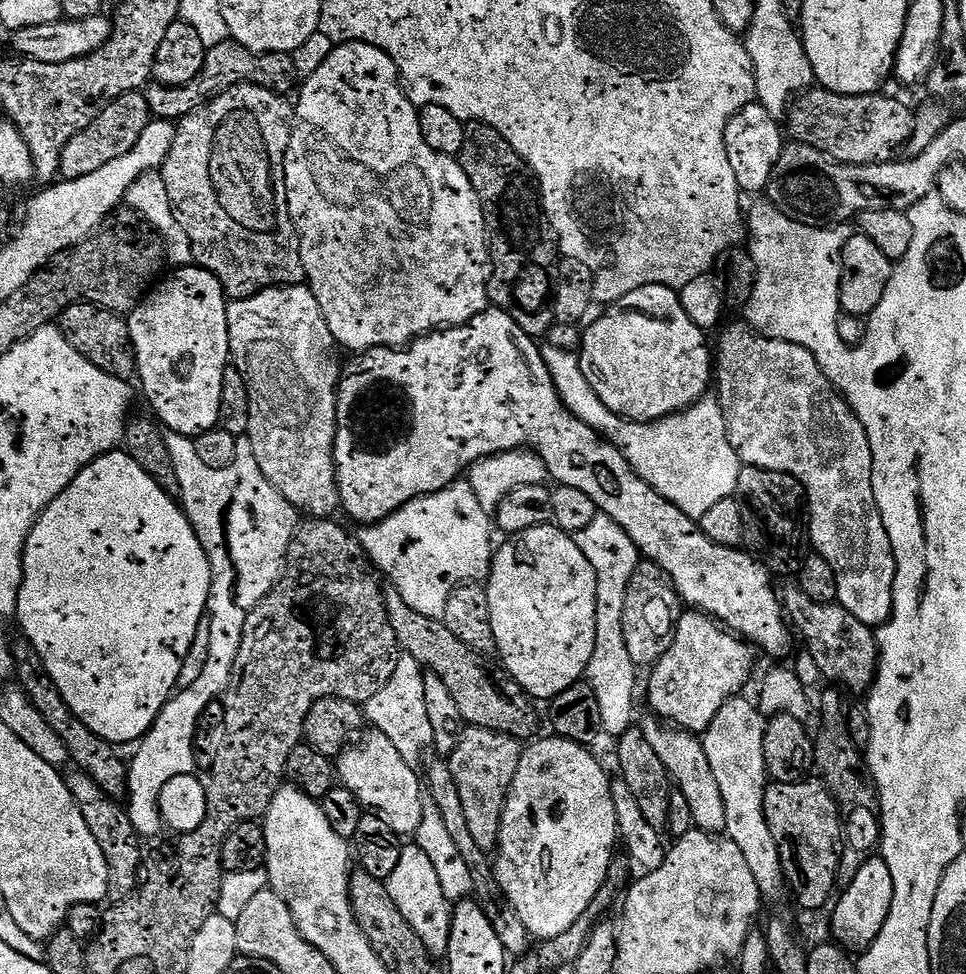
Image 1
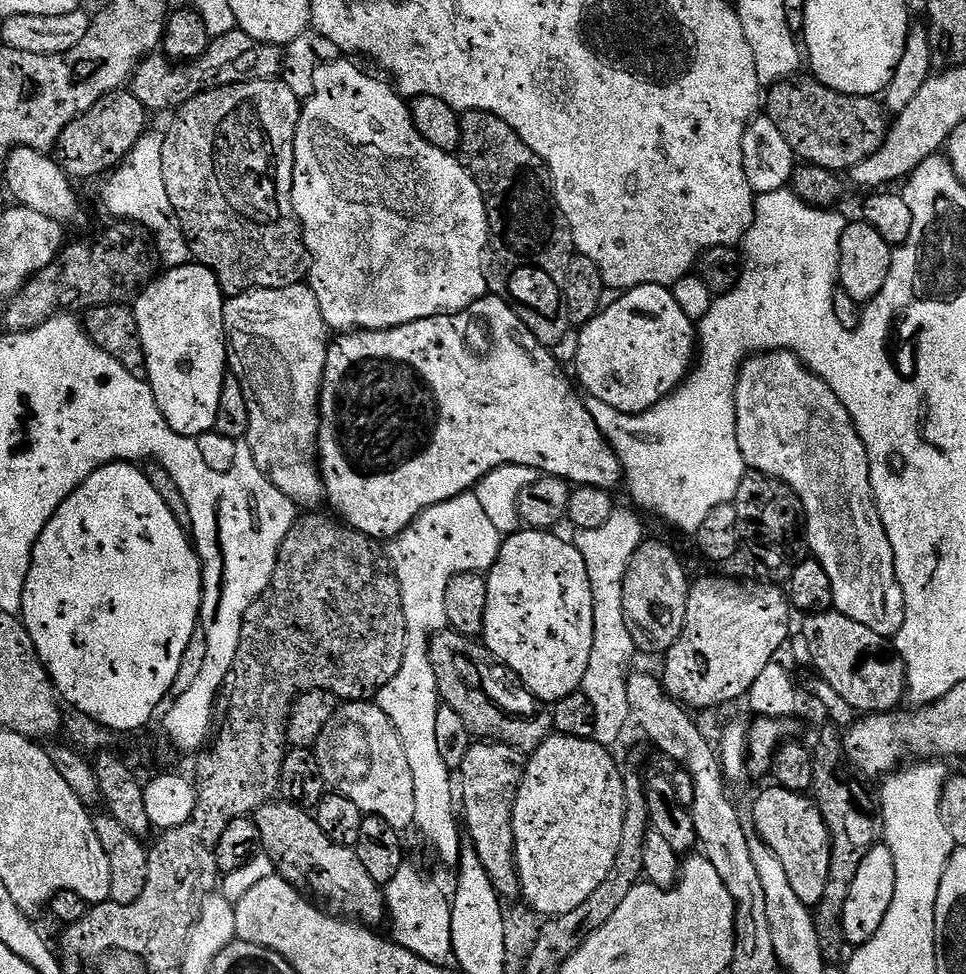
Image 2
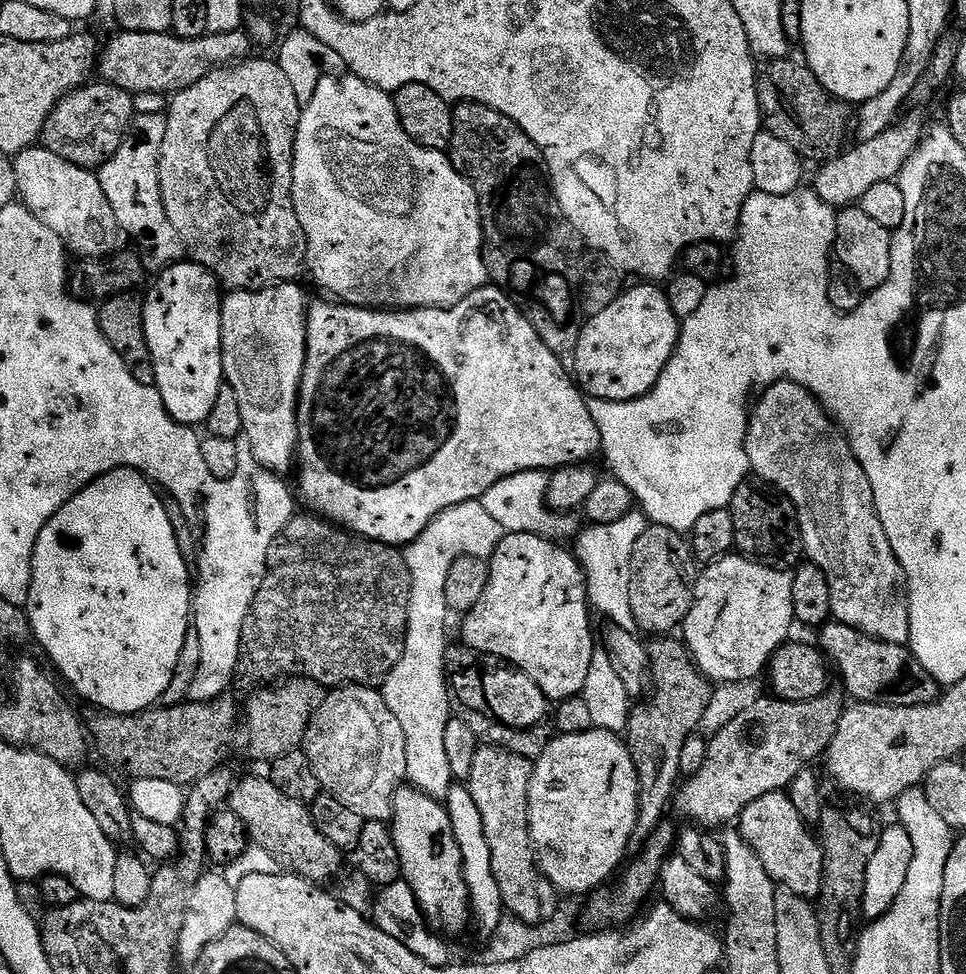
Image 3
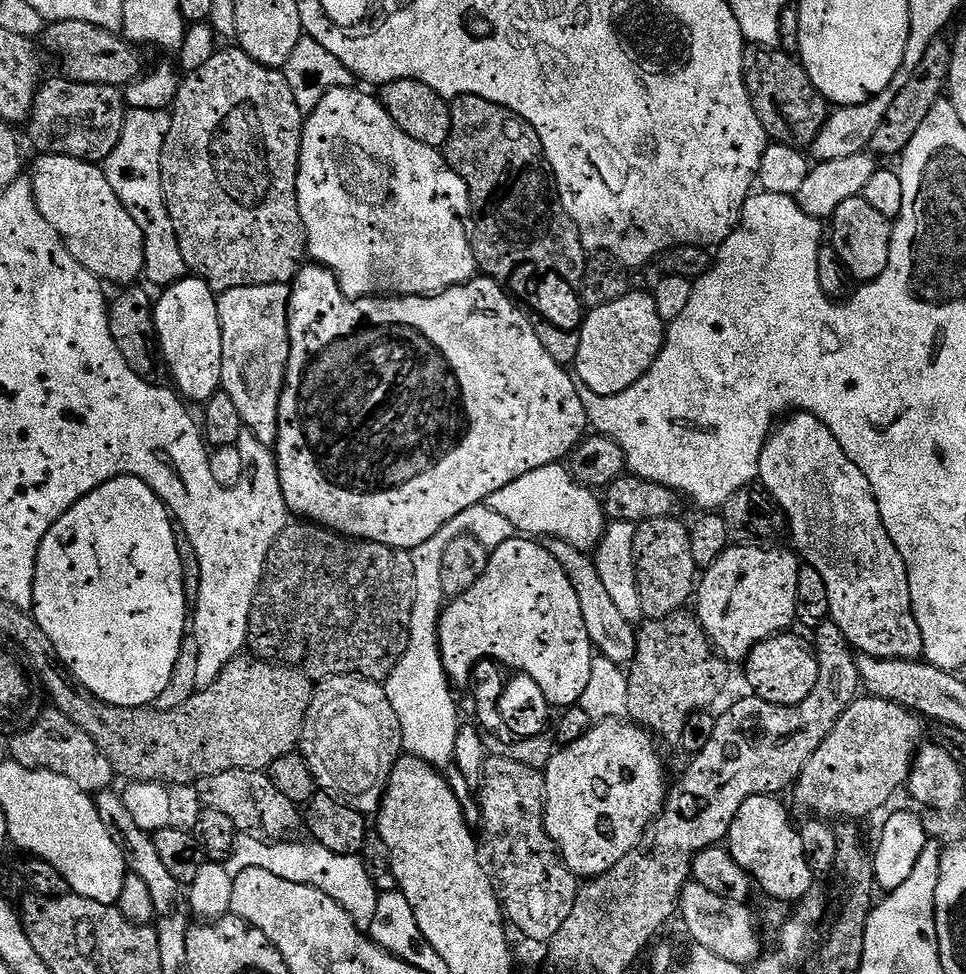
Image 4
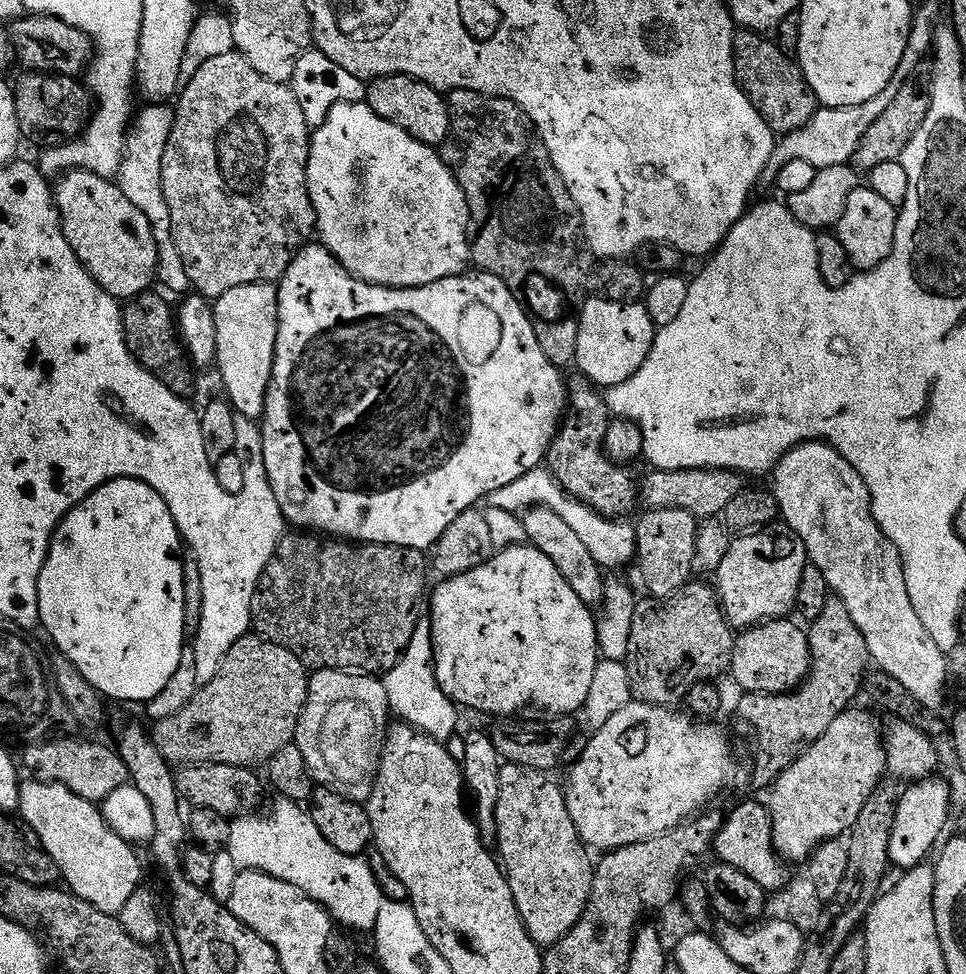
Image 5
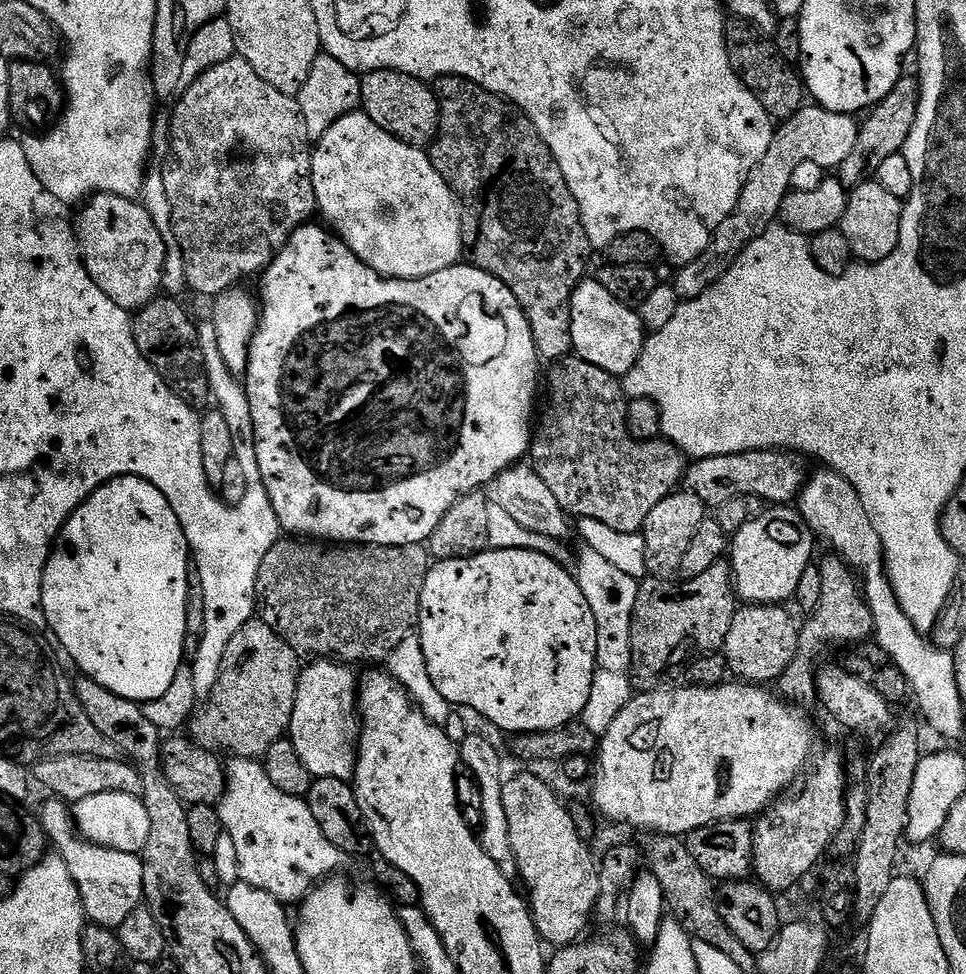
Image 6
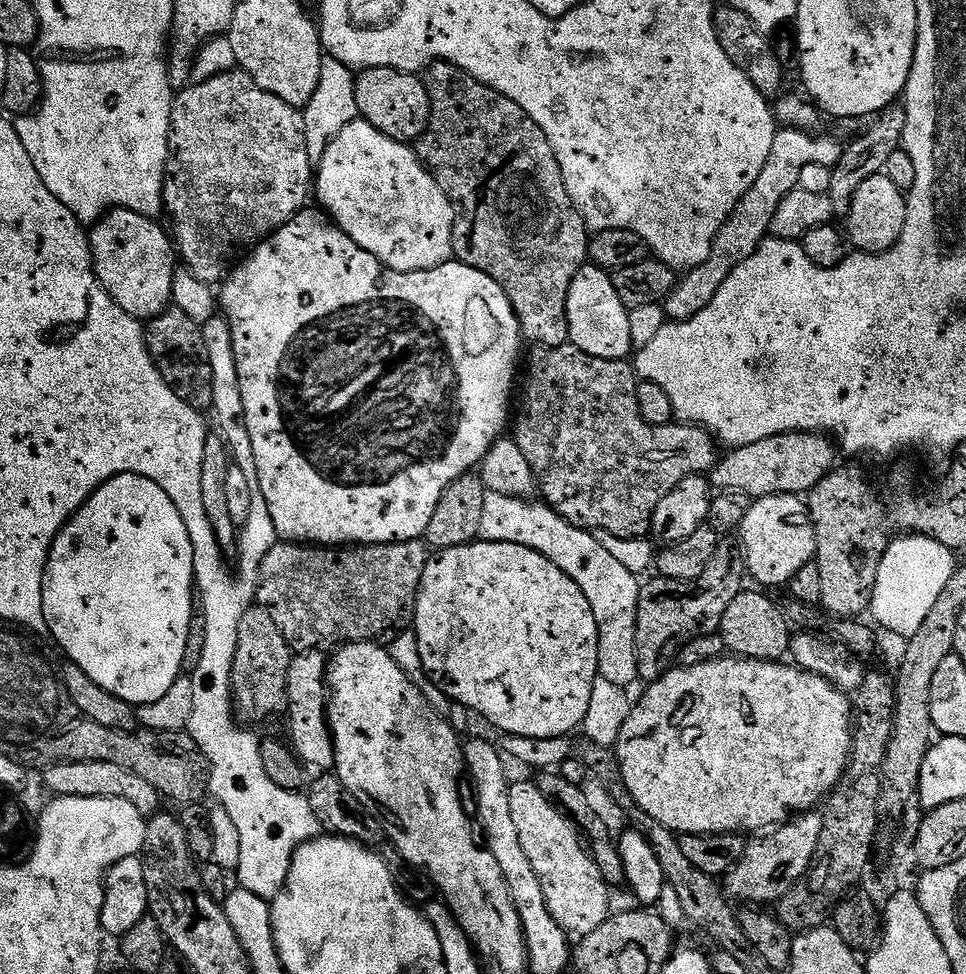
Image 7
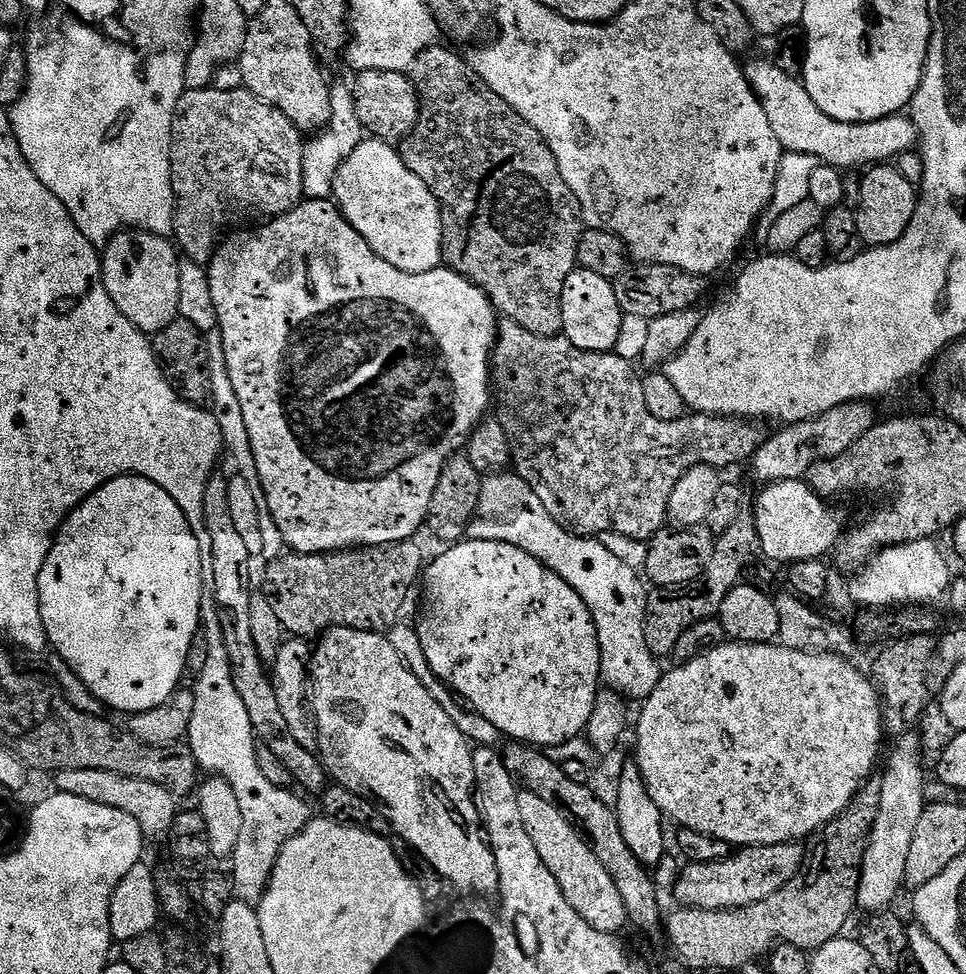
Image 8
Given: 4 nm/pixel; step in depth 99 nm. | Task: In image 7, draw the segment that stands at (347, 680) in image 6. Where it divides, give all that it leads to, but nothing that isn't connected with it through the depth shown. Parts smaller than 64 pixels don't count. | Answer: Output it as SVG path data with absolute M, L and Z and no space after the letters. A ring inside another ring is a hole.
M300 650L293 655L288 670L287 739L296 751L296 757L313 770L332 770L336 766L332 730L328 726L328 661L329 657L323 651Z

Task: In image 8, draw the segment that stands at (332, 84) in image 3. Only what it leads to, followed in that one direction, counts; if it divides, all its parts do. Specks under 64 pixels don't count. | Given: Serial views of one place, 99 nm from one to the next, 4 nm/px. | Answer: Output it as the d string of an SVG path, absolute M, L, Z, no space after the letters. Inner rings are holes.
M365 138L342 162L338 178L334 178L332 196L336 207L350 222L350 226L354 226L354 230L358 230L362 238L366 238L377 256L398 266L398 270L413 276L441 267L444 260L444 227L440 204L426 182L422 182L422 178L418 178L418 174L414 174L414 170L406 166L399 151L391 143Z

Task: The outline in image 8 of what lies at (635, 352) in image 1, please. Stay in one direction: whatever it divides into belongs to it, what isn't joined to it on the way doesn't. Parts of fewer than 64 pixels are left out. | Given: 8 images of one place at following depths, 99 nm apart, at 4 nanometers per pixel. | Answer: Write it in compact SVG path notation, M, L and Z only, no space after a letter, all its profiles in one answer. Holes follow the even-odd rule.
M579 266L570 274L570 278L566 278L566 286L562 286L563 335L568 337L571 344L578 346L578 350L610 352L615 349L624 312L618 306L612 286L613 281L602 278L602 274L594 274L594 270Z

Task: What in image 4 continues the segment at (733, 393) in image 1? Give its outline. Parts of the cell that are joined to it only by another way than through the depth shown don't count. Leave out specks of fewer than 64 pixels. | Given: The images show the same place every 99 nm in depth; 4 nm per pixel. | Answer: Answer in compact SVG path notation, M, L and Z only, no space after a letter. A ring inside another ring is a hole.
M798 412L785 415L773 427L771 436L764 444L764 449L760 455L760 475L758 477L763 491L767 492L776 501L781 512L786 517L787 527L792 527L792 540L795 551L802 557L804 564L814 566L818 574L822 574L822 582L826 582L826 594L830 594L830 620L831 623L842 630L842 634L847 638L853 649L859 650L865 656L877 656L878 658L890 658L891 660L915 660L923 653L922 634L918 630L918 622L915 614L912 613L912 599L910 598L910 578L906 570L906 562L902 562L902 554L898 554L898 546L894 546L892 539L886 534L886 526L882 522L882 514L878 510L878 502L872 493L870 482L854 462L842 450L838 438L826 427L825 424L813 412Z

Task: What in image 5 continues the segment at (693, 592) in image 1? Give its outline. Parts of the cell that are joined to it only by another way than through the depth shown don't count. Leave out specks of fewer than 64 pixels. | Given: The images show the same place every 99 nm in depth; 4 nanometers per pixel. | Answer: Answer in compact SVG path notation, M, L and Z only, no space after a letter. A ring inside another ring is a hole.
M309 242L296 253L296 257L290 262L286 274L278 282L278 338L276 339L276 349L274 350L274 370L270 378L270 386L266 394L266 406L262 423L259 425L264 437L262 446L265 447L266 474L269 475L270 486L278 506L282 510L285 521L289 525L297 524L297 529L311 530L316 534L327 534L332 538L343 538L349 542L359 542L362 544L392 544L395 548L419 548L430 550L446 534L446 526L458 518L466 510L477 507L481 501L487 498L494 490L502 490L502 486L510 486L510 482L518 482L527 472L534 471L545 463L548 455L548 447L552 445L552 439L560 431L560 421L564 415L566 407L566 380L561 369L556 368L546 354L542 354L542 346L538 346L538 338L534 334L534 326L528 321L524 308L517 302L509 288L506 287L497 276L491 276L489 272L473 271L473 276L461 274L442 278L442 282L434 282L430 286L418 286L417 288L383 288L377 284L368 284L365 280L360 280L356 276L351 276L343 266L334 258L330 249L325 248L319 242Z

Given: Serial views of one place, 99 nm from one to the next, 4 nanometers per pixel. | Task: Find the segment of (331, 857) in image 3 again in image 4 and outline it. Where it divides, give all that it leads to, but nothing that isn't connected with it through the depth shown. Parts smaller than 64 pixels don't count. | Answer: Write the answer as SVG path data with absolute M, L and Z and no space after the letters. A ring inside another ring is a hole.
M235 768L222 770L213 776L203 776L194 785L194 791L200 795L200 804L210 810L218 810L228 815L230 822L234 822L237 833L261 832L261 837L272 842L280 842L285 838L292 838L296 831L302 828L302 812L282 790L274 786L267 771L250 768Z

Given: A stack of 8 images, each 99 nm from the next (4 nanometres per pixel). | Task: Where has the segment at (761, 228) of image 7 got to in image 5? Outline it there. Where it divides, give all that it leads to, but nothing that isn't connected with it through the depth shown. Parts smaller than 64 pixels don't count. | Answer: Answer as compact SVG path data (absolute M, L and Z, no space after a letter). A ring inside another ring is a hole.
M932 2L924 3L921 9L919 7L913 15L906 54L902 56L902 61L899 62L898 70L895 71L890 85L886 86L885 90L882 90L877 97L870 99L868 102L862 102L859 106L846 108L821 107L814 114L814 118L810 118L810 122L806 122L806 126L781 135L774 154L768 163L767 175L775 178L782 170L782 166L786 166L786 162L794 162L795 160L810 160L818 170L849 163L854 150L858 150L858 142L862 142L862 137L866 135L866 130L870 130L870 126L874 126L874 121L891 105L891 101L895 99L895 95L900 91L900 86L919 71L921 67L919 64L924 55L926 55L926 58L931 53L936 23L941 19L939 16L940 12Z

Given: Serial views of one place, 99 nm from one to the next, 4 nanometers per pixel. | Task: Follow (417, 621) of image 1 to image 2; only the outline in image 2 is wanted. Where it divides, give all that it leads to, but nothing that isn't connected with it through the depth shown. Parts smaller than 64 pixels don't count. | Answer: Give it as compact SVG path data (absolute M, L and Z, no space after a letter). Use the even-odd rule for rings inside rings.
M445 630L436 633L431 640L428 641L428 653L430 654L430 666L434 666L434 678L436 679L436 690L441 697L450 697L450 703L454 710L458 710L462 722L466 722L466 726L472 731L473 737L480 742L491 742L494 744L508 744L511 748L521 750L535 750L543 740L547 740L553 731L552 714L547 712L545 716L537 717L537 721L523 722L507 720L500 712L493 708L492 704L480 696L479 693L468 691L460 684L458 676L460 670L458 667L458 652L452 649L452 644L461 643L462 637L457 632Z

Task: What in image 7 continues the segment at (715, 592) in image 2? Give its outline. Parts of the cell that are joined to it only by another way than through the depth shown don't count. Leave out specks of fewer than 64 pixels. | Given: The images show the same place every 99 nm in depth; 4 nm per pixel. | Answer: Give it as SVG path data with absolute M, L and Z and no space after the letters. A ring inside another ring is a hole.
M761 496L753 499L740 527L738 540L742 545L747 575L765 584L760 586L768 590L779 584L780 587L788 585L802 566L813 563L816 555L812 519L807 503L798 496Z

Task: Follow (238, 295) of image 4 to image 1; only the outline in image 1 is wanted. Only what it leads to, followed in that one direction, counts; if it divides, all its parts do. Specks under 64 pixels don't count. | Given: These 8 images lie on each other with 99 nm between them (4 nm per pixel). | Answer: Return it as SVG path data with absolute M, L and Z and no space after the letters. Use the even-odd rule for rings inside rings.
M307 283L289 284L283 288L264 288L258 294L248 296L245 300L232 300L228 306L228 333L230 334L230 360L242 374L246 382L246 390L250 394L250 426L247 435L253 443L254 455L261 466L262 474L290 502L297 513L313 520L326 520L335 517L341 511L340 491L336 481L336 463L334 462L334 444L336 442L336 419L338 418L338 390L342 375L341 349L336 343L334 334L330 334L330 326L326 326L326 318L322 314L322 306L318 306L318 298L314 298Z

